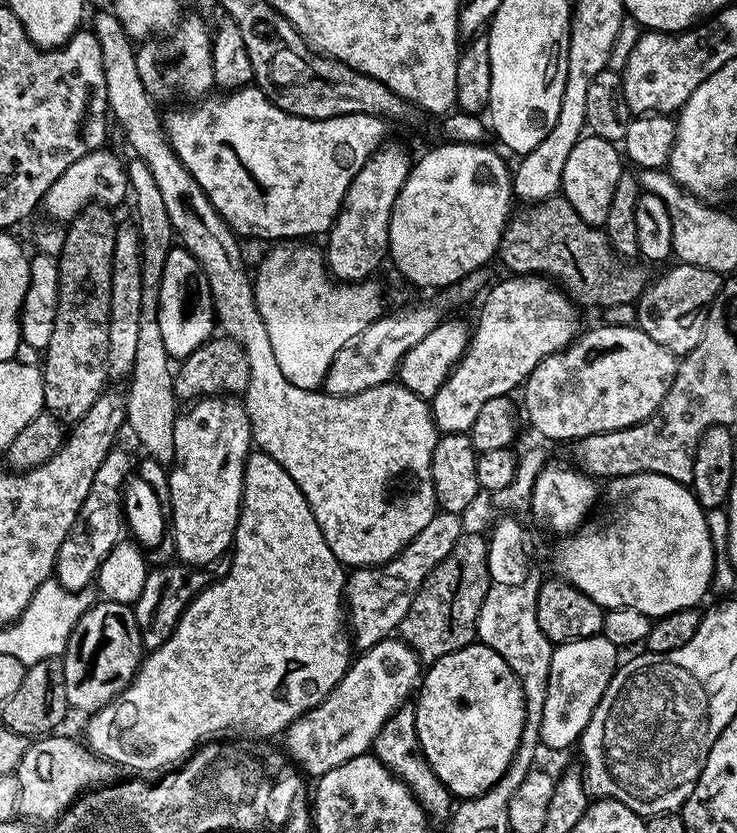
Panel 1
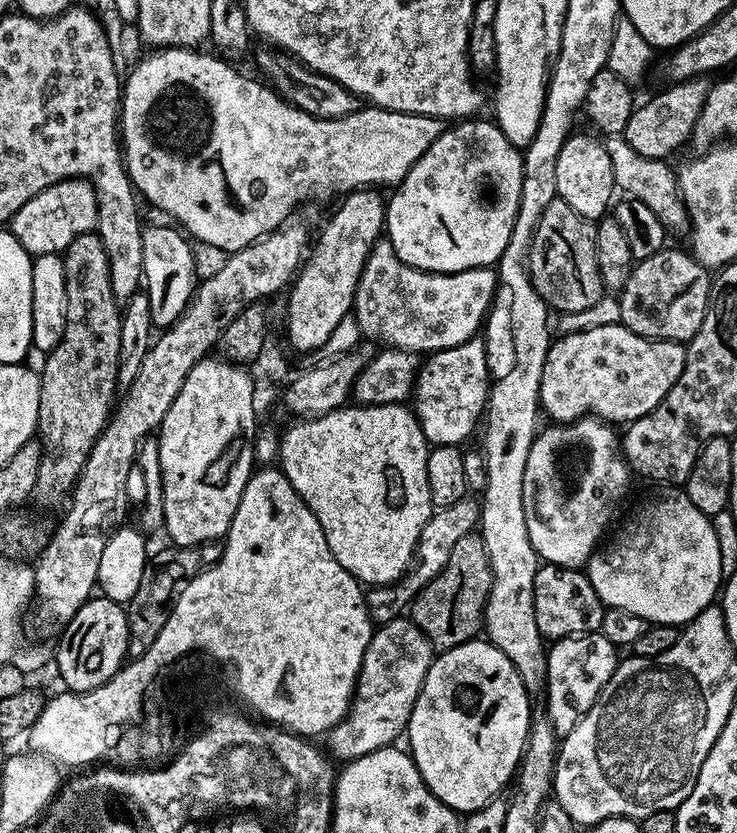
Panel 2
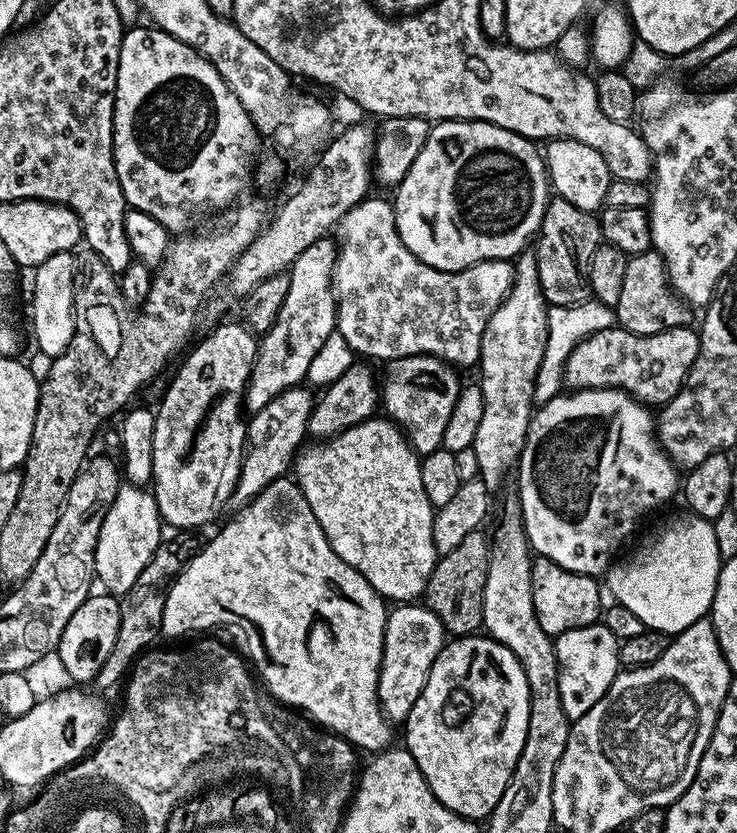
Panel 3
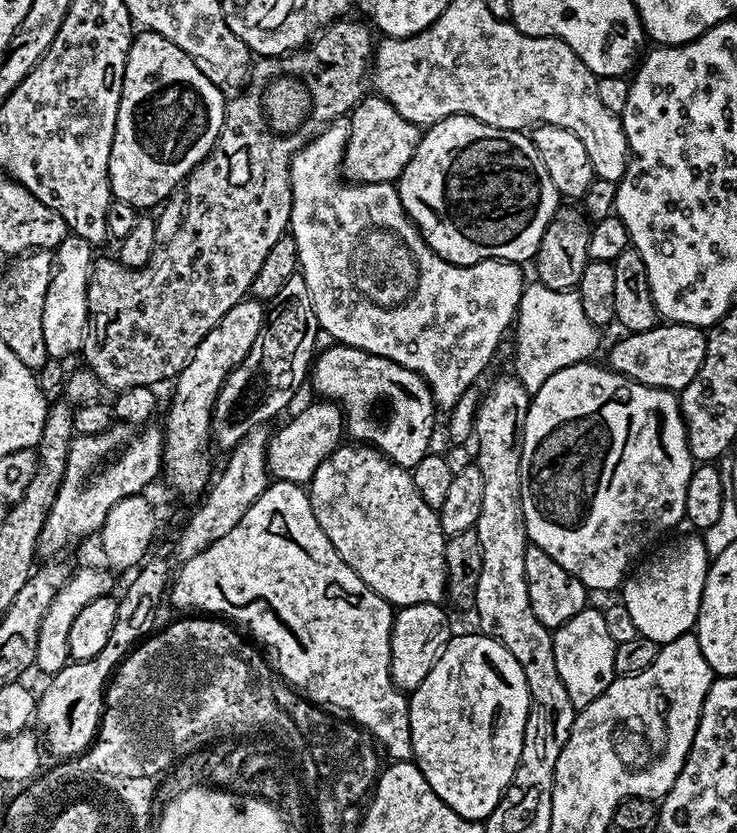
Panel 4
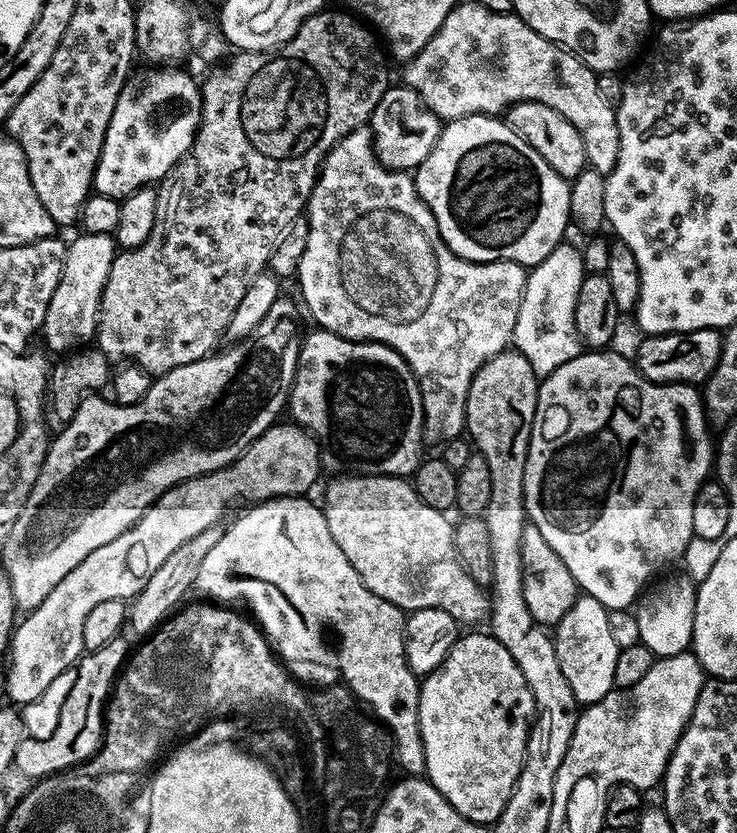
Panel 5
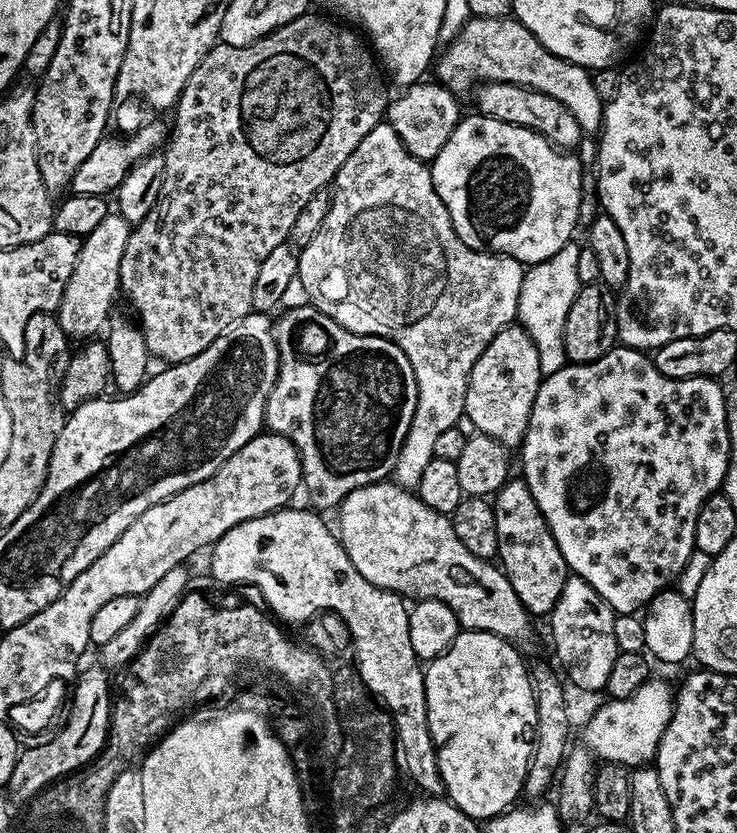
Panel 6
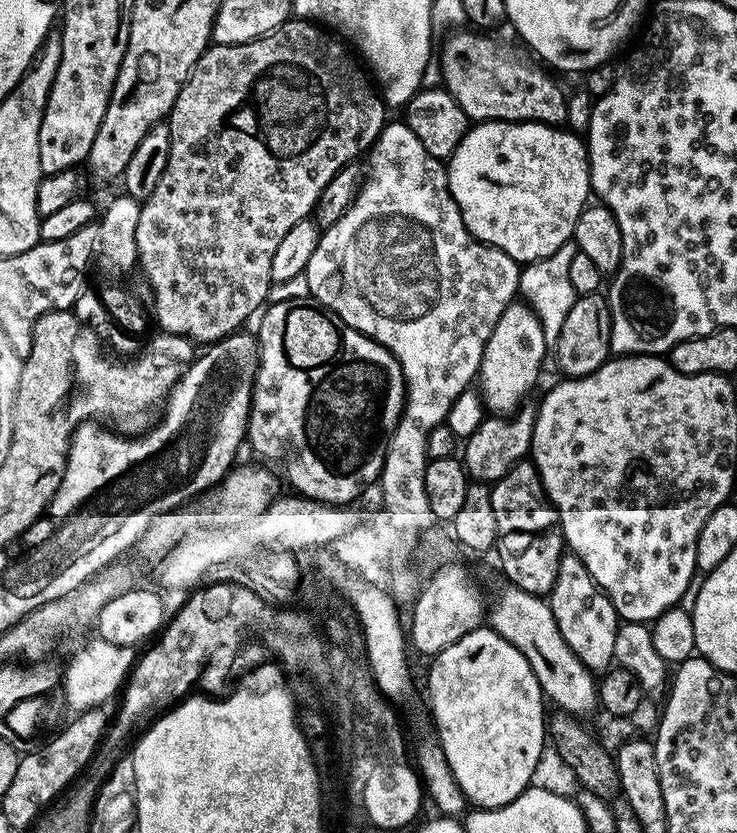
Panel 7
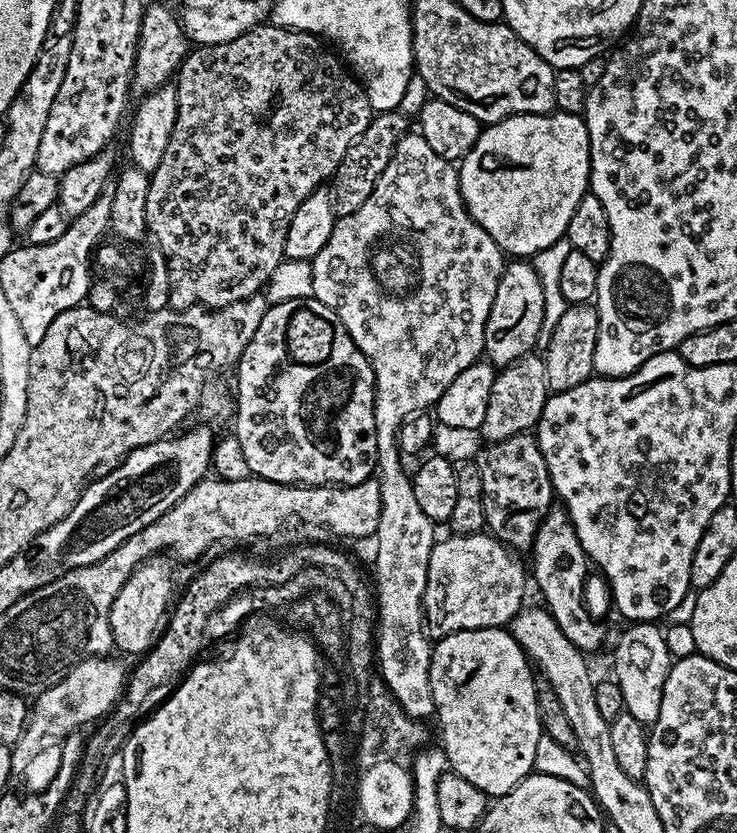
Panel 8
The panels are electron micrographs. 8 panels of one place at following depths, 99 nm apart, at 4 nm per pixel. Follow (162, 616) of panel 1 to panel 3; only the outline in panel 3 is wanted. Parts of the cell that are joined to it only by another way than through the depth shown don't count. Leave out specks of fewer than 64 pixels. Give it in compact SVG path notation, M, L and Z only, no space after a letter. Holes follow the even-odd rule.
M167 544L157 548L149 562L146 563L142 574L139 574L134 586L131 586L129 592L122 596L120 625L118 626L118 638L114 642L114 650L110 650L110 658L106 658L106 662L94 677L95 683L100 683L104 688L110 687L120 675L121 679L131 669L136 657L155 645L152 643L155 642L160 632L162 610L166 602L168 587L171 586L173 580L176 579L177 572L186 563L183 546Z

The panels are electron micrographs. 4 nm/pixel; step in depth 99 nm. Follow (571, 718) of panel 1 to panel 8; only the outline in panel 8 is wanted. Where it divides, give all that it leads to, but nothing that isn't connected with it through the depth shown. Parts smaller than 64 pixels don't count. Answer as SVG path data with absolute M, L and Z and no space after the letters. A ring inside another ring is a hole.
M563 507L549 508L544 520L538 526L538 534L530 549L532 560L536 563L536 584L540 587L543 607L558 622L558 630L570 638L575 648L585 654L591 654L595 648L604 644L604 628L599 619L587 612L584 604L584 581L590 575L590 561L578 542L572 520ZM589 568L589 569L588 569Z

